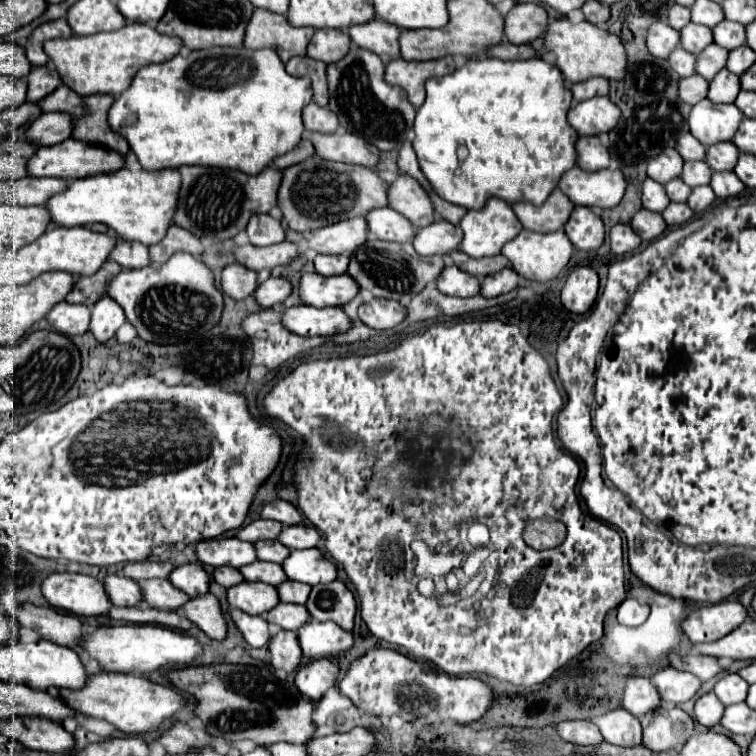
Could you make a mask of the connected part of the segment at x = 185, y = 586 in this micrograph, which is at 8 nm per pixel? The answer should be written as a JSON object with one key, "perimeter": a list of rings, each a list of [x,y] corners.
{"perimeter":[[[188,563],[188,565],[180,565],[174,569],[174,573],[170,573],[170,583],[174,587],[178,587],[180,591],[184,591],[190,597],[204,595],[210,589],[210,575],[202,569],[202,565],[196,563]]]}

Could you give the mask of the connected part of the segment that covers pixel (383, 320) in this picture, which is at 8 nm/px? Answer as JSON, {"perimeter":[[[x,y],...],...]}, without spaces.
{"perimeter":[[[372,299],[364,303],[358,311],[360,321],[372,329],[386,331],[402,323],[408,315],[408,309],[394,299]]]}

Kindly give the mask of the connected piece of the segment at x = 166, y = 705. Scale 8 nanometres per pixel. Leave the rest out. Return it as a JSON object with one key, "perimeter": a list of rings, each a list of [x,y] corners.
{"perimeter":[[[96,673],[90,675],[84,687],[80,689],[58,689],[58,697],[76,713],[104,719],[122,733],[140,735],[150,729],[160,727],[162,719],[172,717],[178,709],[184,707],[184,699],[168,685],[150,683],[144,677],[136,677],[130,673]]]}

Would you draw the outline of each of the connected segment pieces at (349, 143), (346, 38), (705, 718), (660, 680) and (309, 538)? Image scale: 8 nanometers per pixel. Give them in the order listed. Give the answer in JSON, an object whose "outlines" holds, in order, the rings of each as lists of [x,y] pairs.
{"outlines":[[[[306,131],[304,137],[308,137],[314,147],[316,155],[326,161],[342,161],[342,163],[354,163],[374,169],[380,161],[380,151],[364,141],[362,137],[356,137],[348,131],[338,133],[310,133]]],[[[318,29],[308,45],[308,57],[324,63],[336,63],[348,55],[350,45],[352,45],[352,39],[346,31]]],[[[706,693],[696,701],[694,707],[694,717],[698,723],[702,723],[704,727],[714,727],[720,723],[722,715],[724,715],[724,705],[720,703],[720,699],[714,693]]],[[[674,667],[658,671],[656,675],[652,675],[650,681],[658,687],[666,703],[686,703],[702,689],[702,681],[696,675]]],[[[292,525],[292,527],[282,529],[278,541],[290,549],[310,549],[310,547],[318,547],[322,537],[320,537],[318,529],[314,529],[314,527]]]]}

